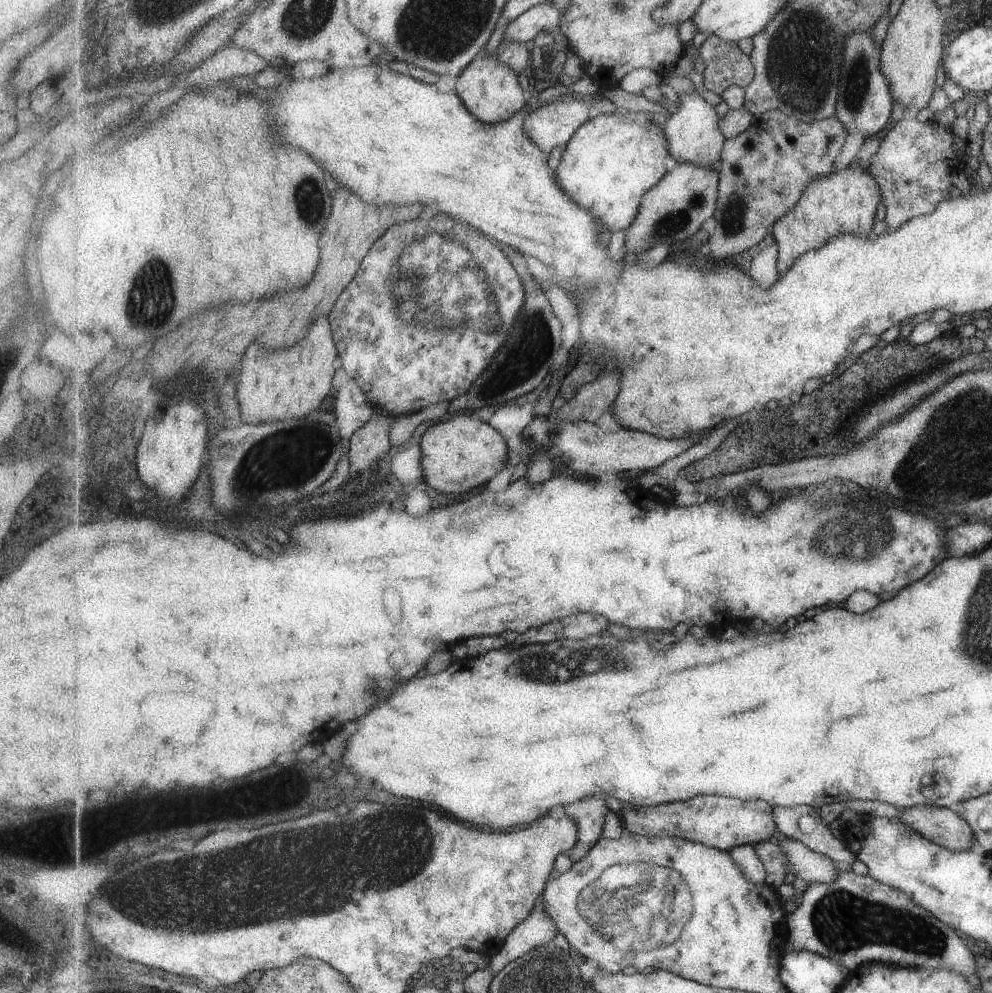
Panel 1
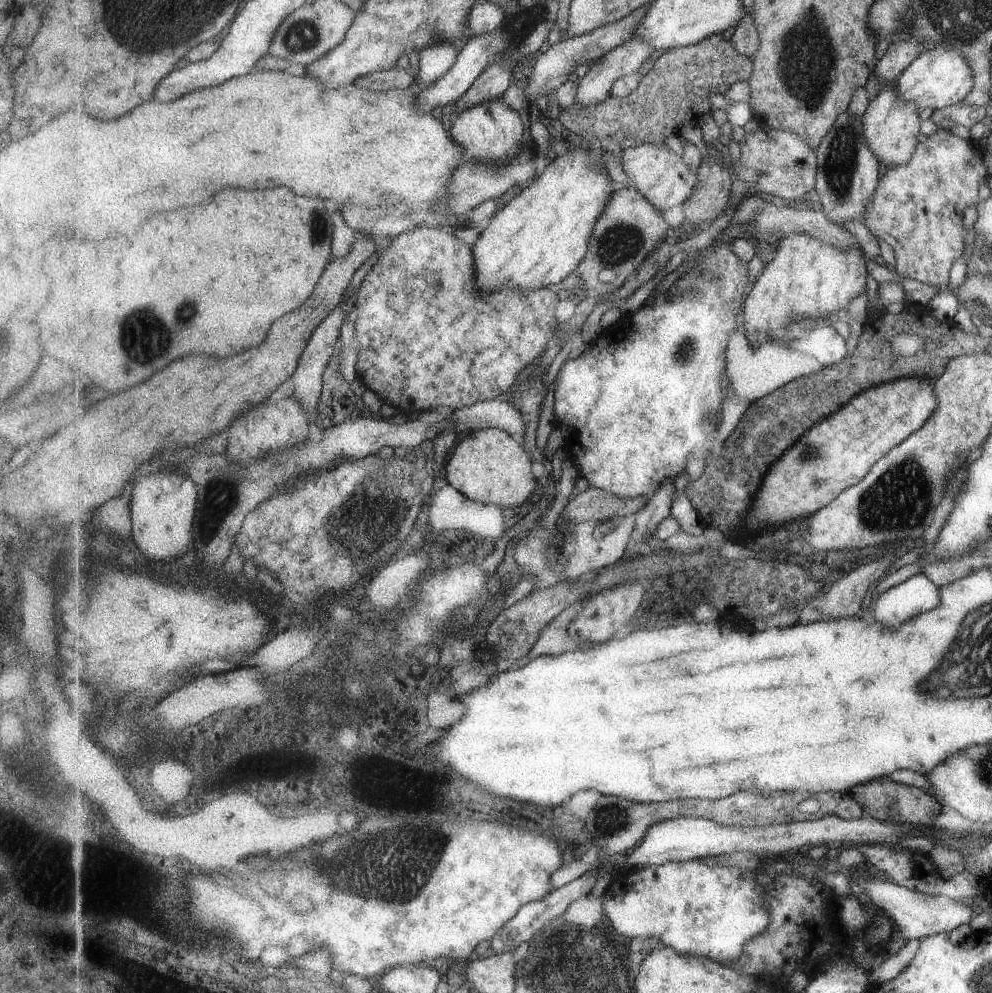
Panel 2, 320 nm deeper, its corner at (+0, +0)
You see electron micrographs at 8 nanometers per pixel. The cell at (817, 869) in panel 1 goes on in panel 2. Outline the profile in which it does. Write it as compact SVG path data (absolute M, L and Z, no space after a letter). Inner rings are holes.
M867 864L857 867L855 883L858 886L861 885L862 890L873 897L877 906L893 918L906 942L912 938L928 937L937 933L949 933L959 924L969 924L969 921L973 918L971 908L965 904L947 898L945 895L930 895L900 887L893 881L877 874Z

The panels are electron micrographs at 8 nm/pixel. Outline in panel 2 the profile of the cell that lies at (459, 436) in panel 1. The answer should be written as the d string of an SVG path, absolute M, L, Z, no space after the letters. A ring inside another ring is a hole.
M499 429L471 431L450 456L445 465L447 480L470 500L497 507L521 506L536 494L538 475L533 473L531 456L519 438Z

